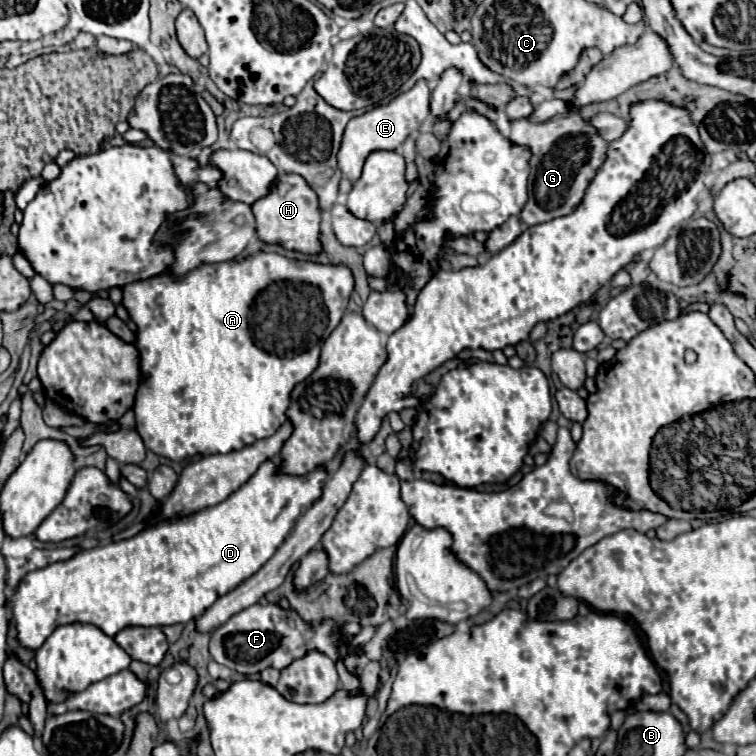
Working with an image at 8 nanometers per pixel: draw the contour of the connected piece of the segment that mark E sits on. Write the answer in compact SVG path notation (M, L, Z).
M419 79L413 85L413 89L397 95L387 105L379 105L379 107L363 113L359 117L353 117L349 121L349 125L345 127L343 143L341 143L341 149L339 149L339 155L337 155L339 169L343 173L347 173L347 177L351 181L357 181L359 175L361 175L365 159L373 151L383 151L383 149L385 151L395 151L395 149L399 149L403 145L403 141L409 135L413 135L419 129L419 125L423 123L423 119L429 113L429 103L431 103L431 89L427 87L425 79Z

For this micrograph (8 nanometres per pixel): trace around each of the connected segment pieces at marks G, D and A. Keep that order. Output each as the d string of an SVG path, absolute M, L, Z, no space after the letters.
M571 111L555 115L543 123L529 119L515 119L511 123L511 137L517 145L531 147L531 175L529 175L529 201L521 211L525 227L547 223L551 219L569 215L583 201L587 187L607 159L609 141L605 141L593 125L589 125L579 113Z
M269 459L245 485L213 507L205 507L185 517L163 519L131 539L79 551L67 561L27 573L17 585L13 597L7 599L7 609L15 621L19 643L25 649L37 651L55 631L55 627L77 621L97 625L105 635L115 637L115 633L133 625L165 627L201 617L219 597L253 577L273 557L273 553L295 527L301 511L321 499L327 477L329 473L323 465L305 477L297 477L281 473L281 461Z
M257 253L249 255L241 261L225 261L213 265L199 265L183 277L175 277L173 273L161 273L157 277L129 283L123 287L123 305L129 317L137 325L137 341L135 347L139 351L139 369L141 383L135 395L135 427L141 435L145 447L159 457L167 457L171 461L183 461L193 455L213 455L213 453L229 453L235 449L243 449L259 439L271 437L285 421L287 409L291 403L291 391L297 383L305 381L319 365L321 345L331 335L331 331L339 325L349 297L353 291L353 275L343 265L319 265L311 261L287 259L277 253Z

